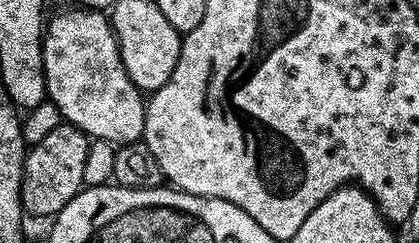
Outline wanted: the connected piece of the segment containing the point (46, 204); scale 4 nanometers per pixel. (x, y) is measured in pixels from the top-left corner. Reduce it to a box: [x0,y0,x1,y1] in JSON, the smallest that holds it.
[21,123,92,218]

